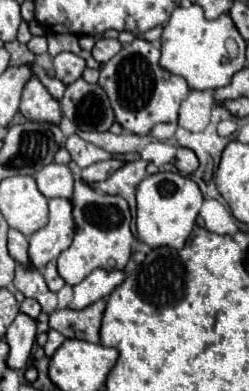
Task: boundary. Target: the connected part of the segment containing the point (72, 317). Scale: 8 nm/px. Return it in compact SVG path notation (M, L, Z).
M98 300L82 310L70 310L70 308L54 310L50 314L50 328L58 330L66 338L78 338L96 344L104 308L106 302Z

